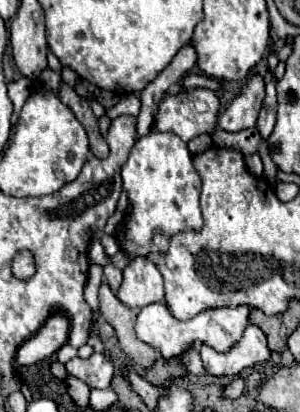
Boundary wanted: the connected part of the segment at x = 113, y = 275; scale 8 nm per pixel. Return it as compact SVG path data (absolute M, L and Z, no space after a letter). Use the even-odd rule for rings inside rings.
M107 263L107 265L103 267L103 273L105 273L105 279L107 279L109 287L117 293L117 289L119 289L119 285L121 285L121 279L123 279L123 271L117 269L117 267L113 267L111 263Z

